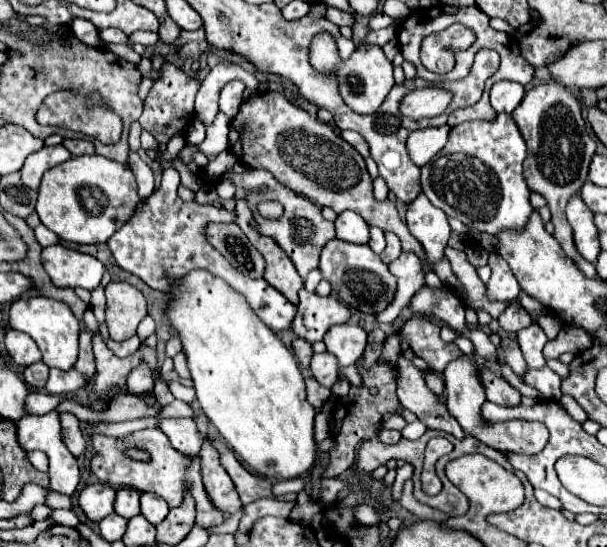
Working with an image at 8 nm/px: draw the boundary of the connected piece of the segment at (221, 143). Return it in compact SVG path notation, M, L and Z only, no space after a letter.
M219 111L213 123L207 127L207 139L196 148L203 151L209 159L213 159L215 155L227 149L227 133L229 133L229 117Z

